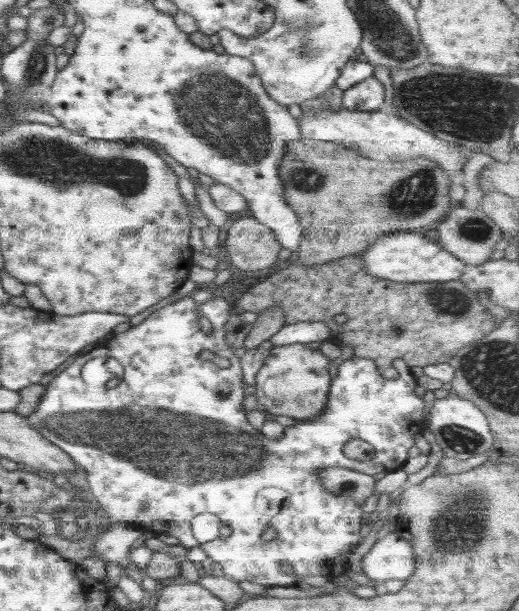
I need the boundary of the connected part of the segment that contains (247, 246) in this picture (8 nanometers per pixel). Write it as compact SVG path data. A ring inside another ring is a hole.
M254 217L235 220L224 244L227 263L245 271L271 266L282 249L275 233Z

